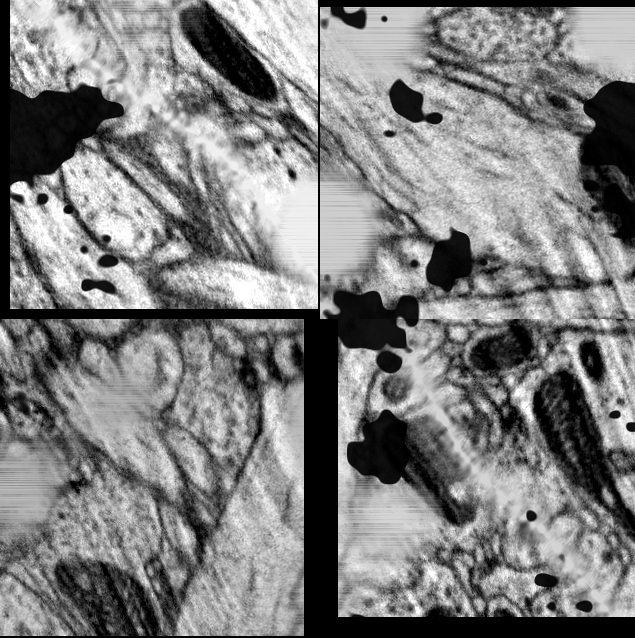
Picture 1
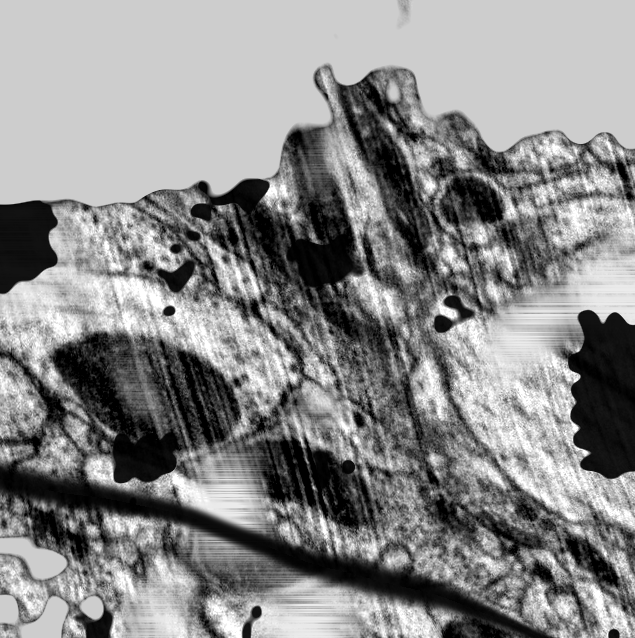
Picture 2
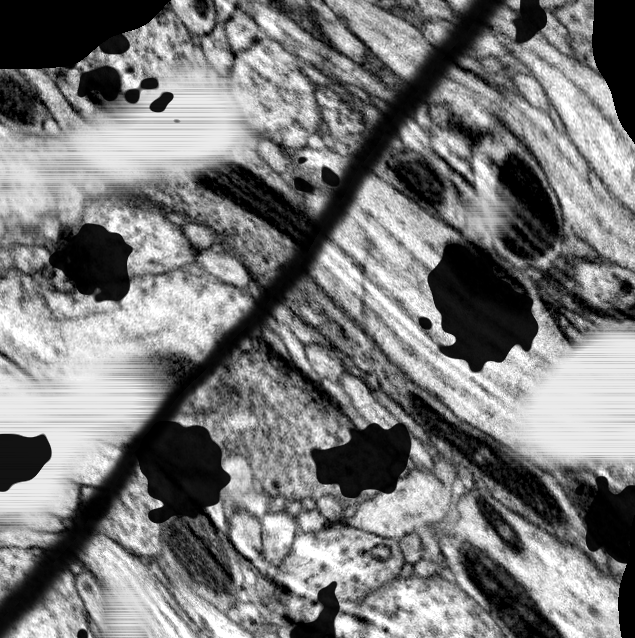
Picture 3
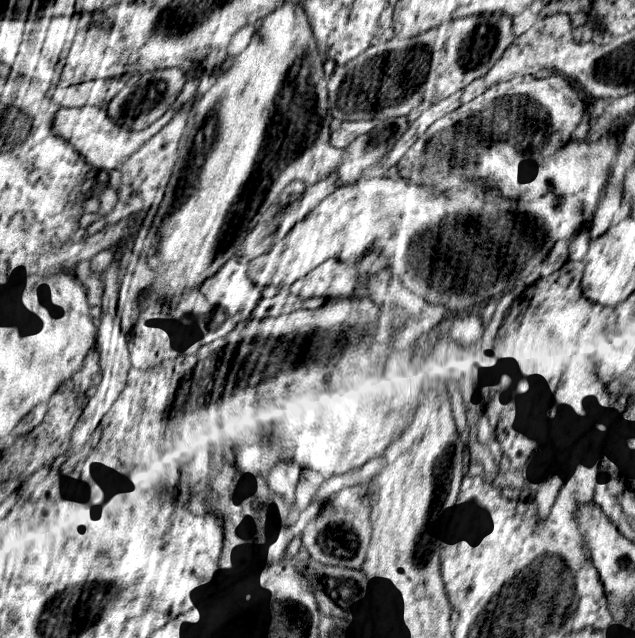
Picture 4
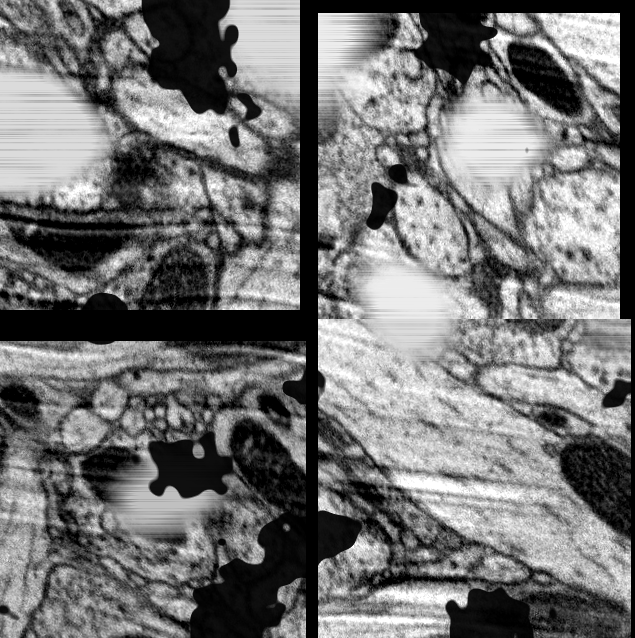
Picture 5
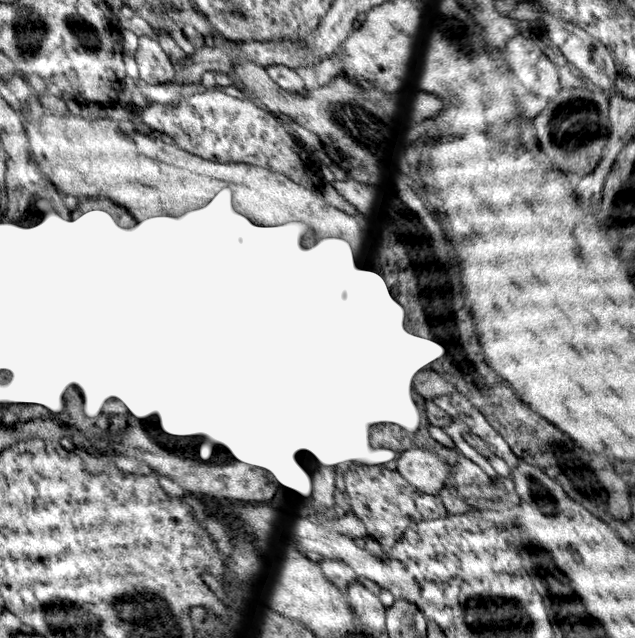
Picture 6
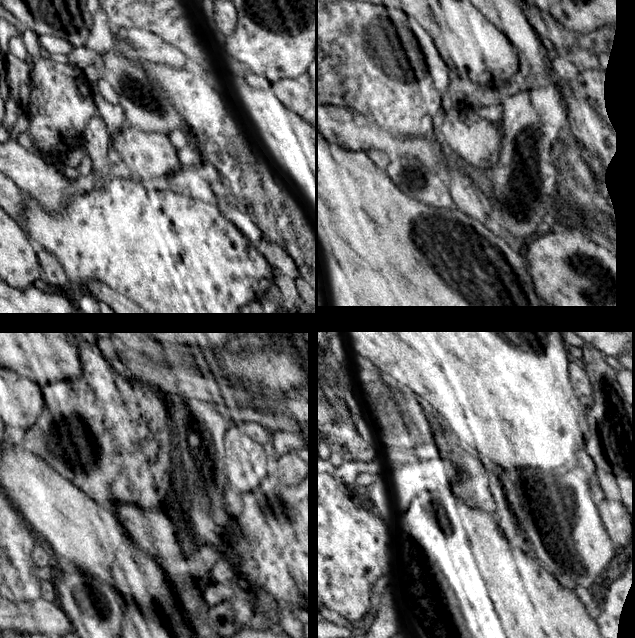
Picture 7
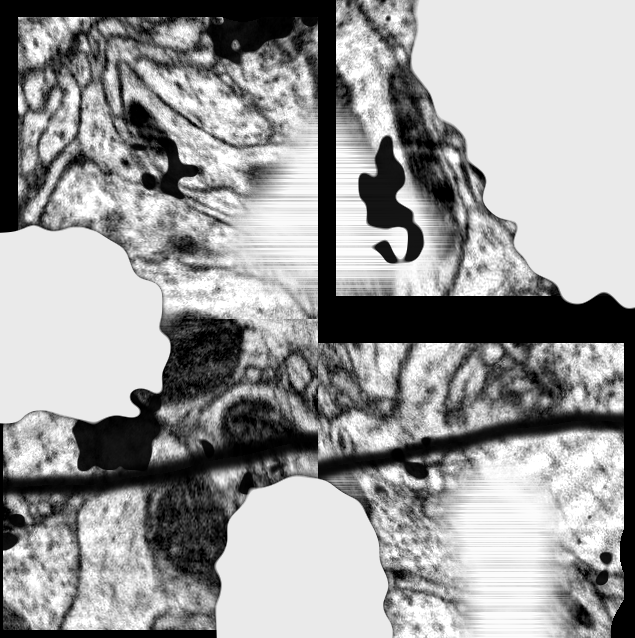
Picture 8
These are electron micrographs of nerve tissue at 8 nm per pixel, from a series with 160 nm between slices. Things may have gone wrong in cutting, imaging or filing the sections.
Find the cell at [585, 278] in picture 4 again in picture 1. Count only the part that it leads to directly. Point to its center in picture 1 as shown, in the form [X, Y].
[119, 214]

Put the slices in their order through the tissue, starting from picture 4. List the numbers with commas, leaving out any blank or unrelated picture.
4, 8, 2, 6, 3, 7, 5, 1

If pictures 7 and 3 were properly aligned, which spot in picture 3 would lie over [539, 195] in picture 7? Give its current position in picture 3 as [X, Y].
[544, 207]

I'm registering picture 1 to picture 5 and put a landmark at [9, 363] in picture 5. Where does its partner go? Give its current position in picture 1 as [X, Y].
[297, 329]

